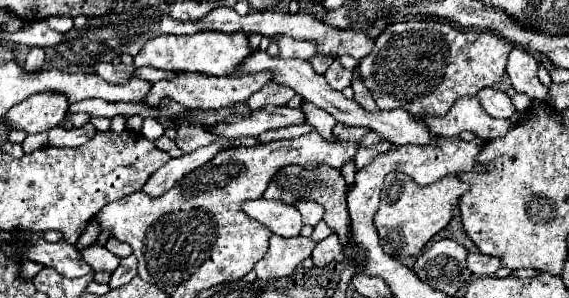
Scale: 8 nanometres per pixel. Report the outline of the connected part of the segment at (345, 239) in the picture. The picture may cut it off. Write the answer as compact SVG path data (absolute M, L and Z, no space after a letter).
M285 166L281 168L269 182L267 190L265 190L265 198L267 200L283 200L293 204L297 198L301 198L301 190L313 198L315 202L319 202L325 208L325 222L327 226L337 232L339 240L343 247L351 244L351 222L349 222L349 212L347 212L347 202L345 202L345 194L347 194L347 182L345 178L341 178L339 170L333 170L331 166L317 166L313 170L305 170L301 166Z

